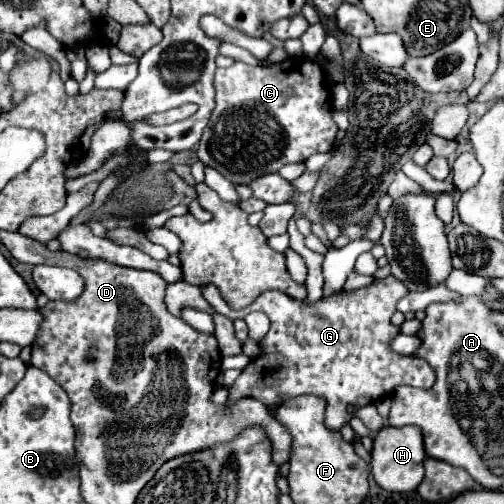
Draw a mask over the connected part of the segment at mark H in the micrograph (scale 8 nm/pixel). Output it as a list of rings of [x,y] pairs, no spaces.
[[[386,426],[378,432],[378,436],[374,440],[370,470],[380,488],[384,488],[388,492],[412,492],[424,480],[424,458],[426,458],[426,452],[424,452],[420,428],[416,428],[416,426],[404,426],[404,428]]]

